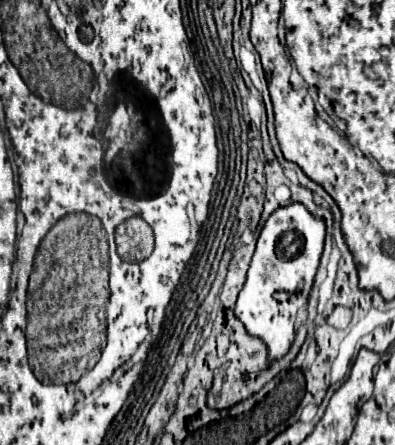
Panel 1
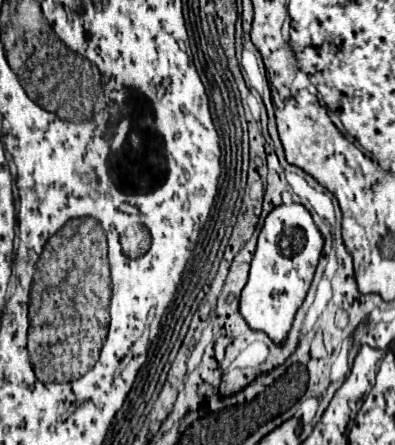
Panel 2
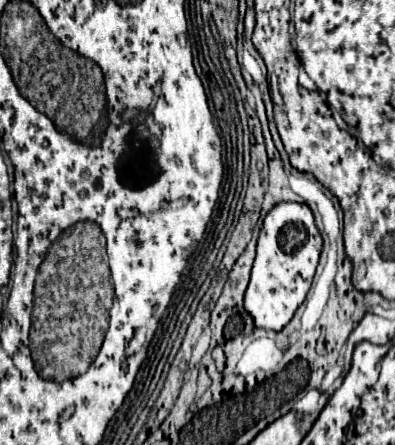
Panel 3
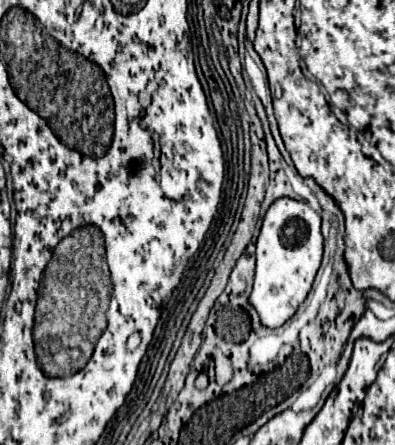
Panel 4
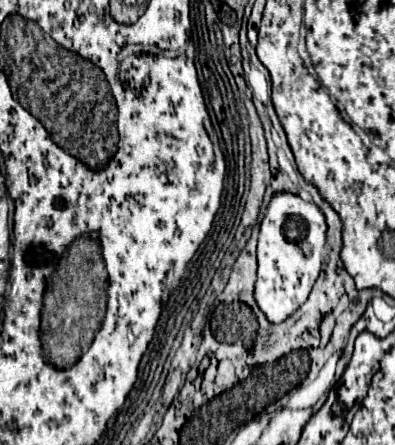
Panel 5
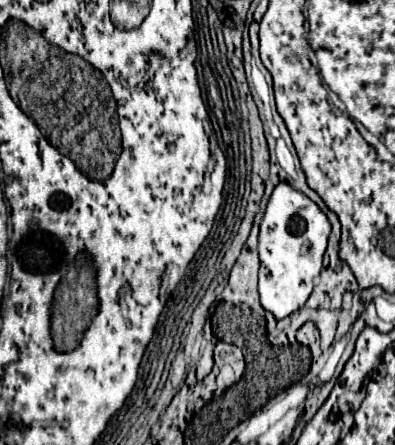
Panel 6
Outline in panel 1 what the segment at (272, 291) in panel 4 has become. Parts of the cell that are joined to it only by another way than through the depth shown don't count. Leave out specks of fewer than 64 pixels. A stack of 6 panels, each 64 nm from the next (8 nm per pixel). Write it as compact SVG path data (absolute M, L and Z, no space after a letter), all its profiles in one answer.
M294 202L274 210L258 236L256 252L252 256L244 288L238 294L234 314L250 336L264 340L268 346L270 364L286 356L294 342L296 316L298 310L308 302L308 294L324 250L324 234L324 220L308 212L304 204Z

